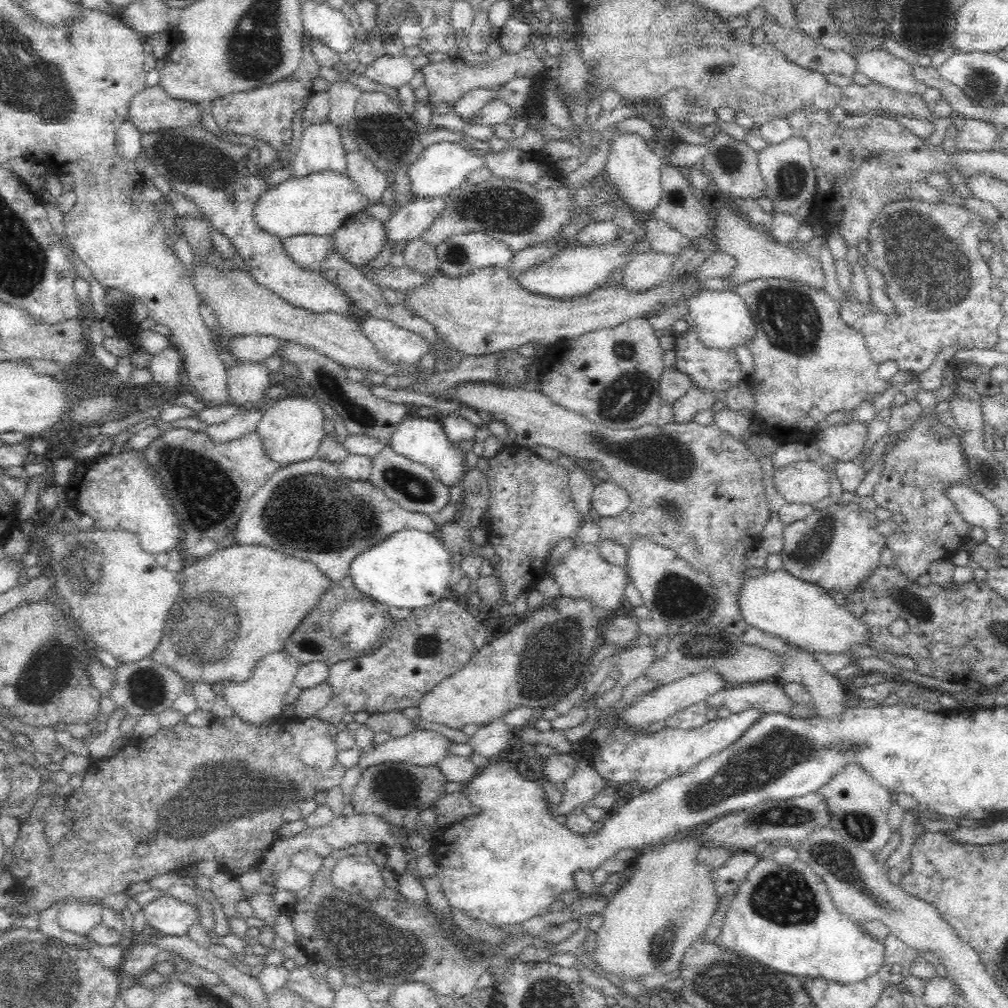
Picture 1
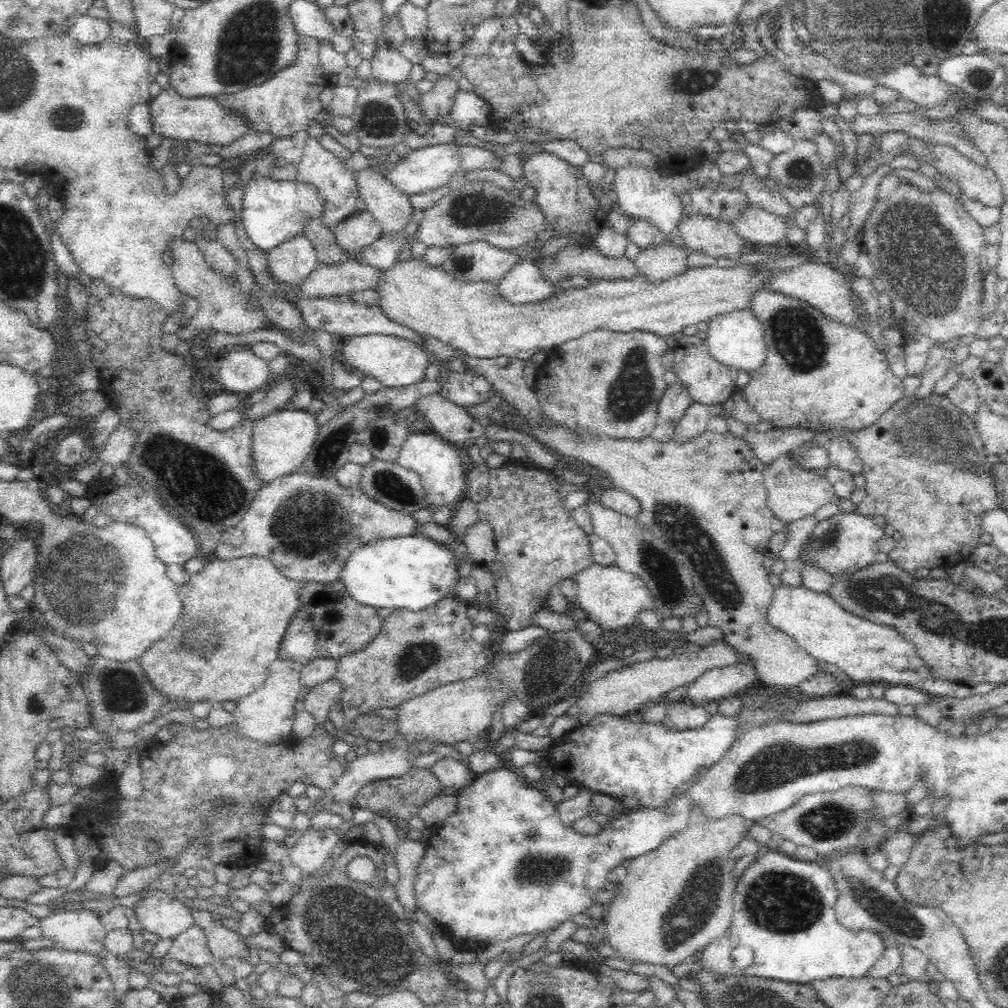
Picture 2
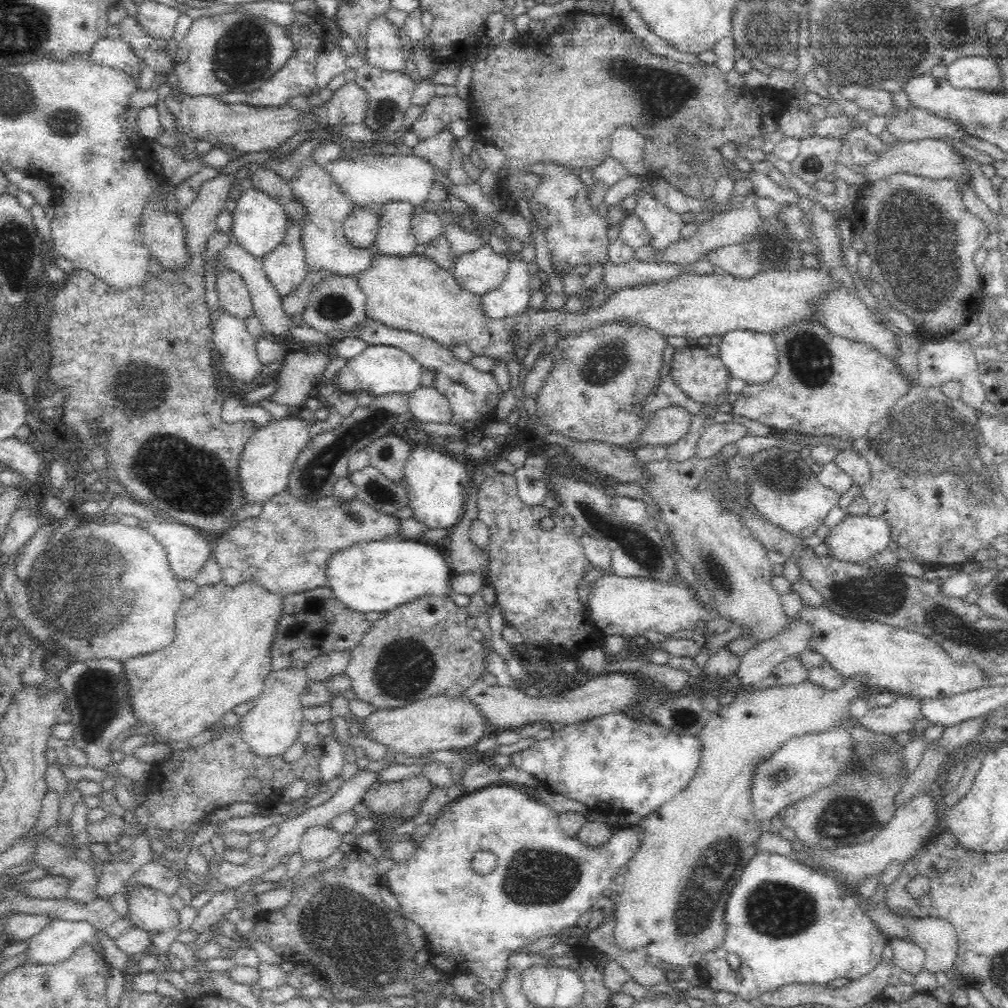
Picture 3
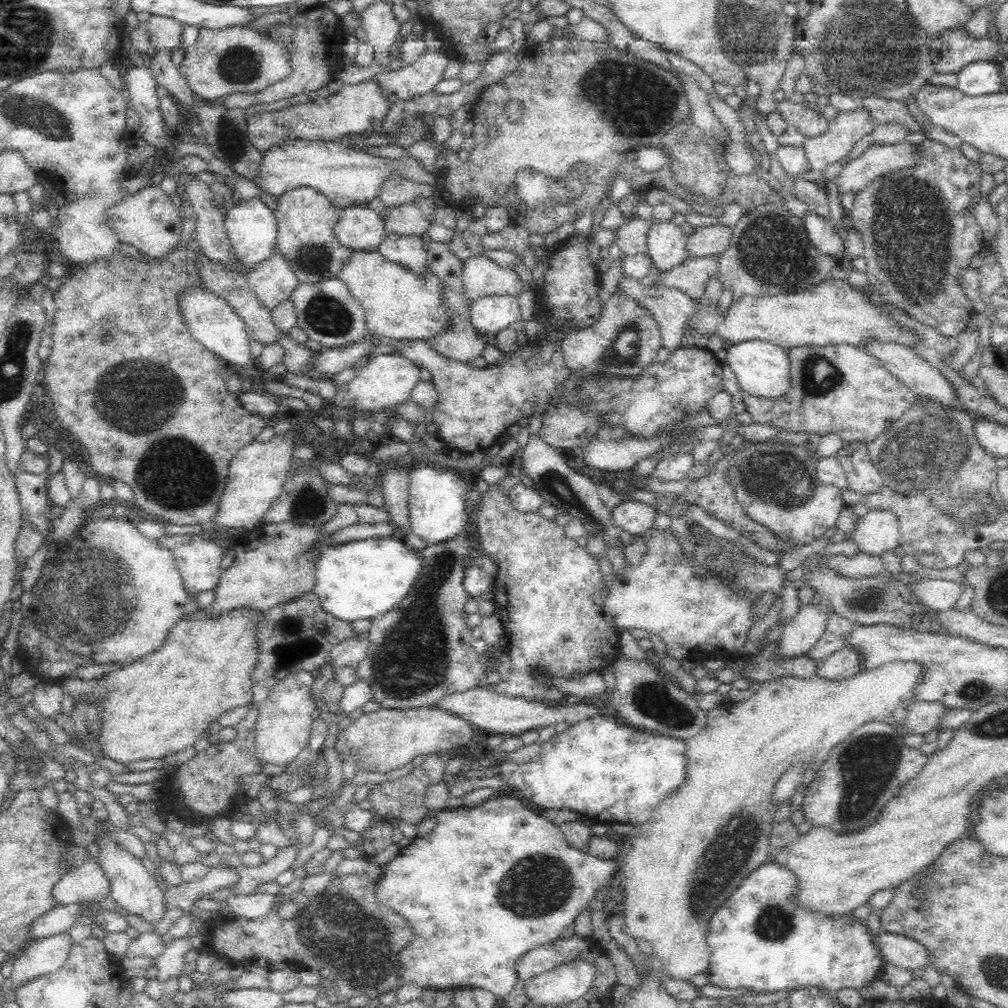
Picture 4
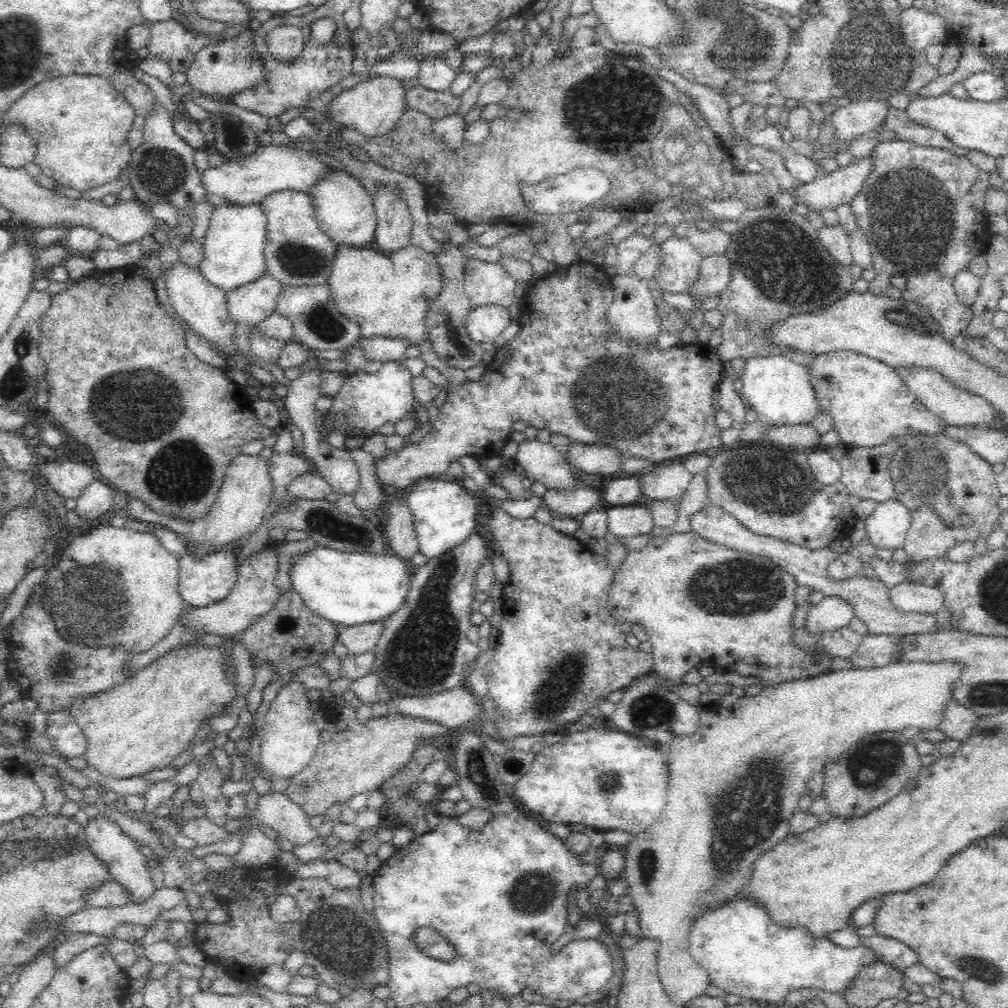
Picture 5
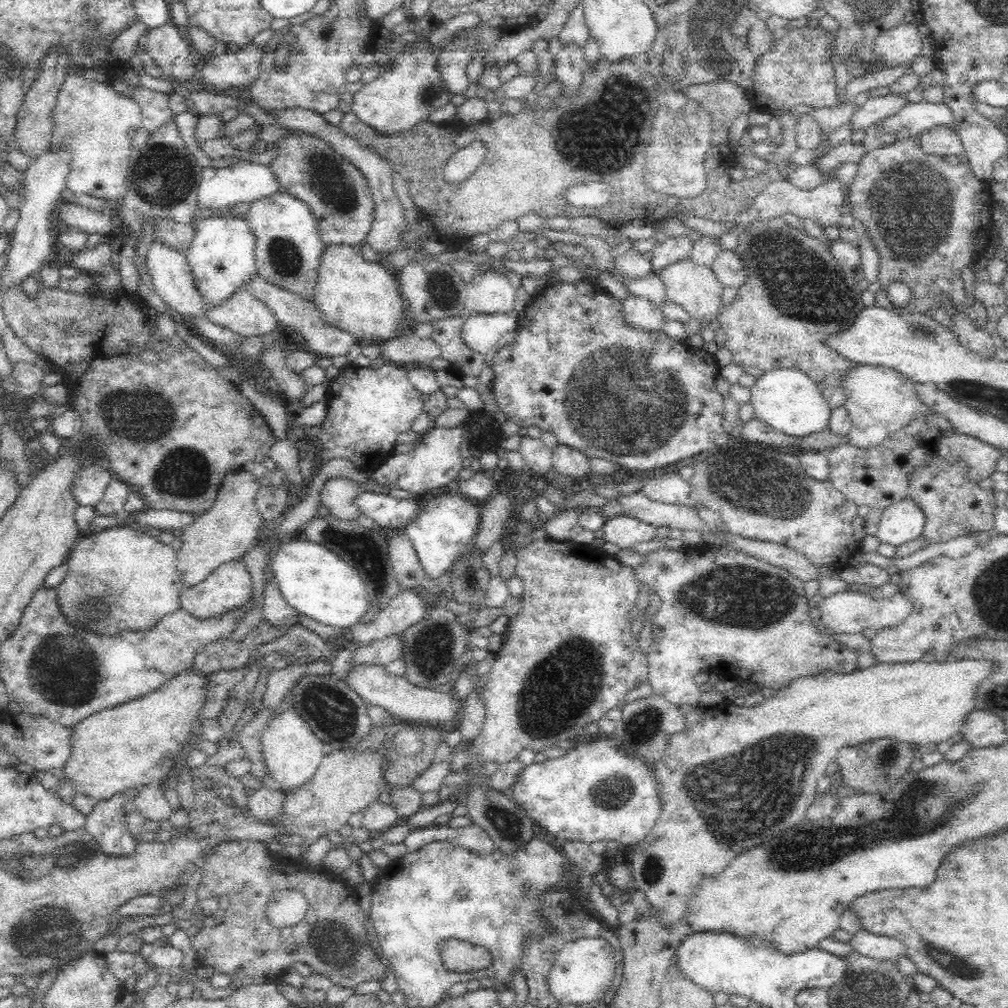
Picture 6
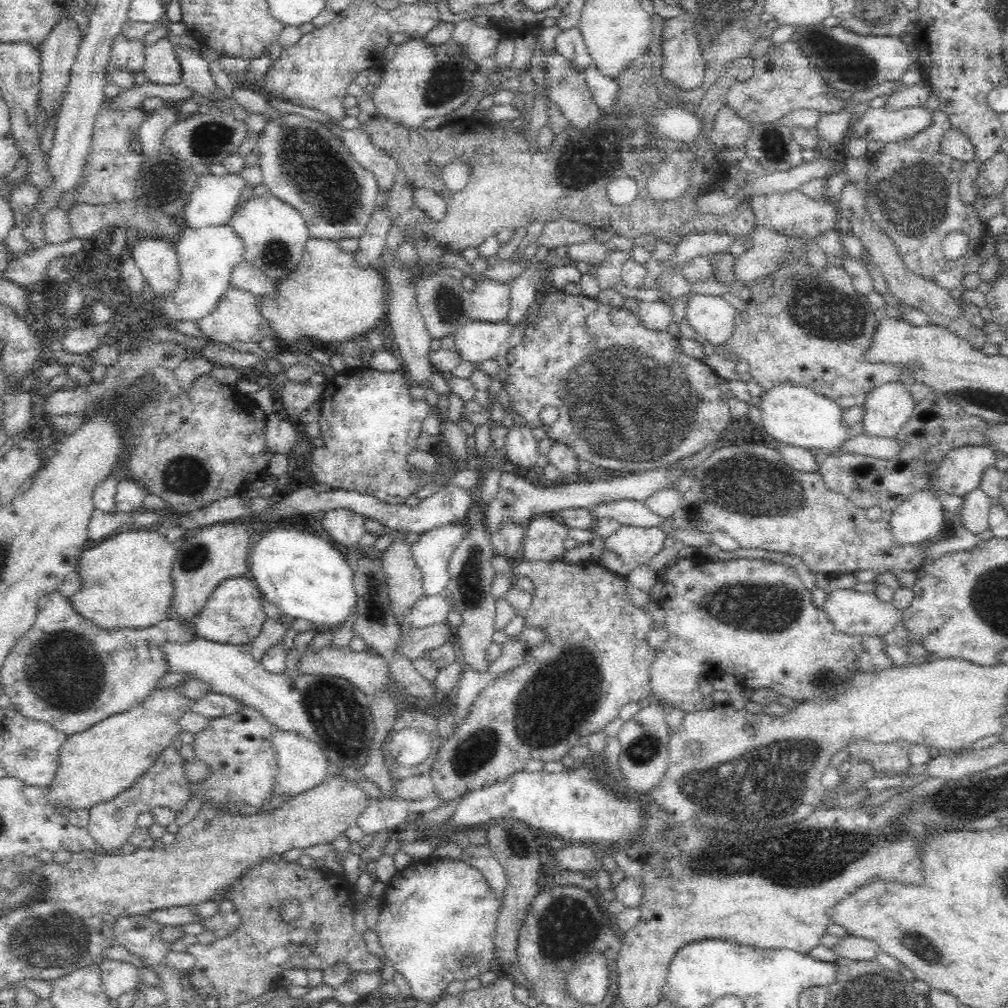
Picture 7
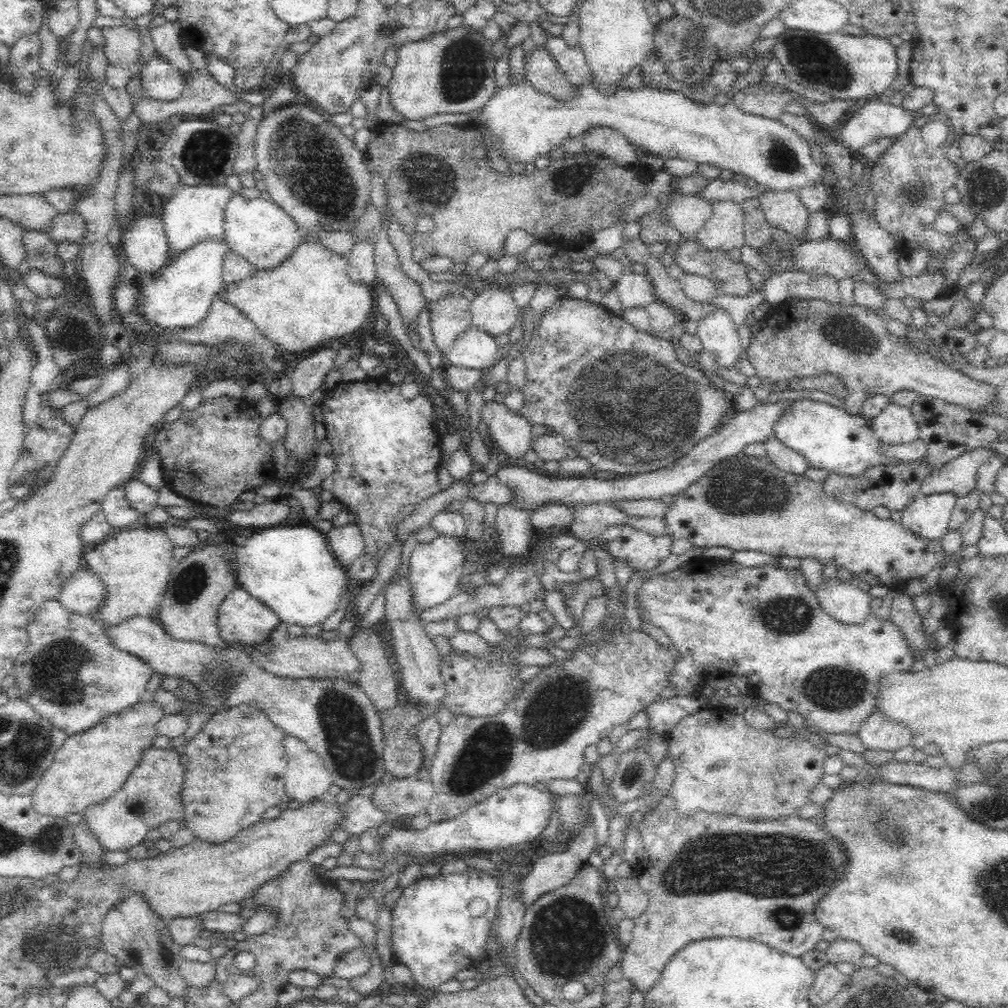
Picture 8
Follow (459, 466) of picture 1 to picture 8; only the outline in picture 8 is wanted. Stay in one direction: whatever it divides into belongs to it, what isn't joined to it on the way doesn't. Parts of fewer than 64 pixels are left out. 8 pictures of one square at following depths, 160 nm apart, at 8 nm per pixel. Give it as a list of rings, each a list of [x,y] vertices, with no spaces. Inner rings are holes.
[[[438,535],[428,543],[418,543],[414,547],[409,559],[409,573],[414,587],[414,601],[416,609],[421,610],[436,606],[447,601],[458,592],[458,582],[462,575],[465,554],[458,537]]]

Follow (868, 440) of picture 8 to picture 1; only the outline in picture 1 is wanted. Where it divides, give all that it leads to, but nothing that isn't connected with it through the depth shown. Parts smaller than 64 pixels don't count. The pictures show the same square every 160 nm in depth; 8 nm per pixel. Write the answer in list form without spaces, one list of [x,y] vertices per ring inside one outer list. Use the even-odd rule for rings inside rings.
[[[698,287],[686,300],[688,320],[698,339],[707,348],[730,349],[747,346],[748,340],[754,336],[755,329],[749,308],[734,290],[710,290]]]

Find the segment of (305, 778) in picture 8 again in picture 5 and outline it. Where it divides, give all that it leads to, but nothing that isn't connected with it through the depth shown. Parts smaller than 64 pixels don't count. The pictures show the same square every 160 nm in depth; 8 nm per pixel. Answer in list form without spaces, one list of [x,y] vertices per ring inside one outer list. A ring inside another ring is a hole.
[[[296,680],[276,692],[261,725],[259,760],[264,775],[286,782],[310,762],[321,743],[321,730],[314,722],[308,692],[309,688]]]

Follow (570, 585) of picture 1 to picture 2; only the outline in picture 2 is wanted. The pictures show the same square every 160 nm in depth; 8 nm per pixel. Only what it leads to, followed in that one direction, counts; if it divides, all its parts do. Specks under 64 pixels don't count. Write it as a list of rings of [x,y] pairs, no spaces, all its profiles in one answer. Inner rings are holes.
[[[593,562],[580,572],[575,572],[571,577],[576,584],[576,595],[571,600],[586,612],[587,619],[600,625],[606,632],[628,627],[640,630],[638,624],[642,610],[656,612],[650,593],[642,579],[624,572],[615,564],[601,565]]]

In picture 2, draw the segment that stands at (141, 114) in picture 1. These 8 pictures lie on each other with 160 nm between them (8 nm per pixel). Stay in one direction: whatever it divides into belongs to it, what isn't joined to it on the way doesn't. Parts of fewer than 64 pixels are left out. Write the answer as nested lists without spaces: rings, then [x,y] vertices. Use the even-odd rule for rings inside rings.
[[[163,90],[147,100],[154,134],[165,139],[176,141],[194,141],[201,145],[212,145],[226,148],[244,134],[252,134],[250,126],[242,116],[224,110],[213,97],[200,99],[182,98],[176,91]]]

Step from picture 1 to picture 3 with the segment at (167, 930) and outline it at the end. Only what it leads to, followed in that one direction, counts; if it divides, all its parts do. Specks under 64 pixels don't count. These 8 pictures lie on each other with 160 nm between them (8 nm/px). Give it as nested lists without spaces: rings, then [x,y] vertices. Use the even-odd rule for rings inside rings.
[[[149,887],[126,891],[127,916],[134,927],[150,934],[176,928],[180,913],[172,907],[169,896]]]

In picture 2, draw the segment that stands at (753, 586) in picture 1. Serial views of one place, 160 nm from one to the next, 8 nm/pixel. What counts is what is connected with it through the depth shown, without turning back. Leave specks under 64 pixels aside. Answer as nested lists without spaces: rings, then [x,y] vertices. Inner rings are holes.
[[[784,583],[780,584],[780,586],[776,586],[773,588],[773,595],[771,596],[770,602],[766,607],[766,612],[764,613],[764,619],[766,623],[773,627],[778,631],[782,631],[786,633],[789,637],[792,637],[800,648],[804,649],[810,656],[813,656],[817,662],[829,662],[834,666],[837,666],[842,672],[844,672],[847,679],[852,679],[857,684],[864,683],[880,683],[884,682],[886,686],[891,685],[902,685],[909,686],[914,688],[920,688],[919,683],[920,680],[933,679],[933,676],[929,674],[924,661],[918,656],[917,650],[913,644],[910,644],[907,640],[902,638],[894,628],[891,628],[889,625],[878,625],[861,618],[861,616],[856,616],[851,612],[848,612],[845,608],[842,608],[842,605],[837,603],[837,600],[834,600],[833,597],[828,595],[828,593],[819,593],[810,590],[806,585],[785,585]]]

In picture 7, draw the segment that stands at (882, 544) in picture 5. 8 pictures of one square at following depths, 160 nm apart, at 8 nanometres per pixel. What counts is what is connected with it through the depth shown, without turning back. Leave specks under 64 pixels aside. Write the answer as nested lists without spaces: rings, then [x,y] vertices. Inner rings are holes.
[[[928,490],[902,501],[889,520],[893,543],[909,545],[934,539],[943,528],[943,508],[939,497]]]

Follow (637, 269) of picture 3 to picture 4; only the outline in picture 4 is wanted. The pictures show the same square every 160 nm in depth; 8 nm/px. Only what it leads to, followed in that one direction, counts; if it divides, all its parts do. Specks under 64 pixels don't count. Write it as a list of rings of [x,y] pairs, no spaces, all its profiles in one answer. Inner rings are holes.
[[[691,257],[682,264],[656,274],[660,287],[678,289],[692,300],[698,299],[705,292],[710,278],[717,274],[717,257]]]

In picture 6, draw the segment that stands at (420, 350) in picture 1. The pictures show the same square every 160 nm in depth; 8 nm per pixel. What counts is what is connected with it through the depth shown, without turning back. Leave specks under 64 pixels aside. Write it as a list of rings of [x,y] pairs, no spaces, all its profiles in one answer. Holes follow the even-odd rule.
[[[385,362],[377,370],[370,367],[346,367],[331,373],[326,384],[329,412],[320,425],[320,455],[314,462],[315,466],[326,464],[325,462],[331,458],[344,457],[354,461],[365,472],[370,472],[370,468],[378,466],[377,463],[381,463],[387,456],[393,454],[397,436],[411,430],[414,421],[424,412],[426,399],[409,382],[407,366]]]

